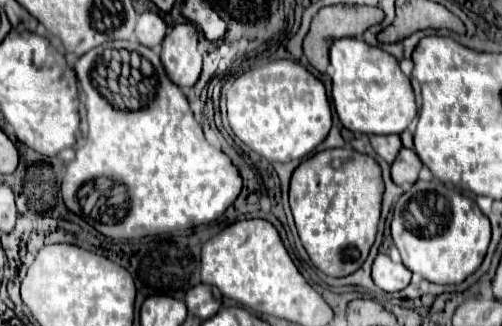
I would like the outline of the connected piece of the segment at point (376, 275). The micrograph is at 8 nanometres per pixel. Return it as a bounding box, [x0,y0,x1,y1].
[373,254,411,292]

